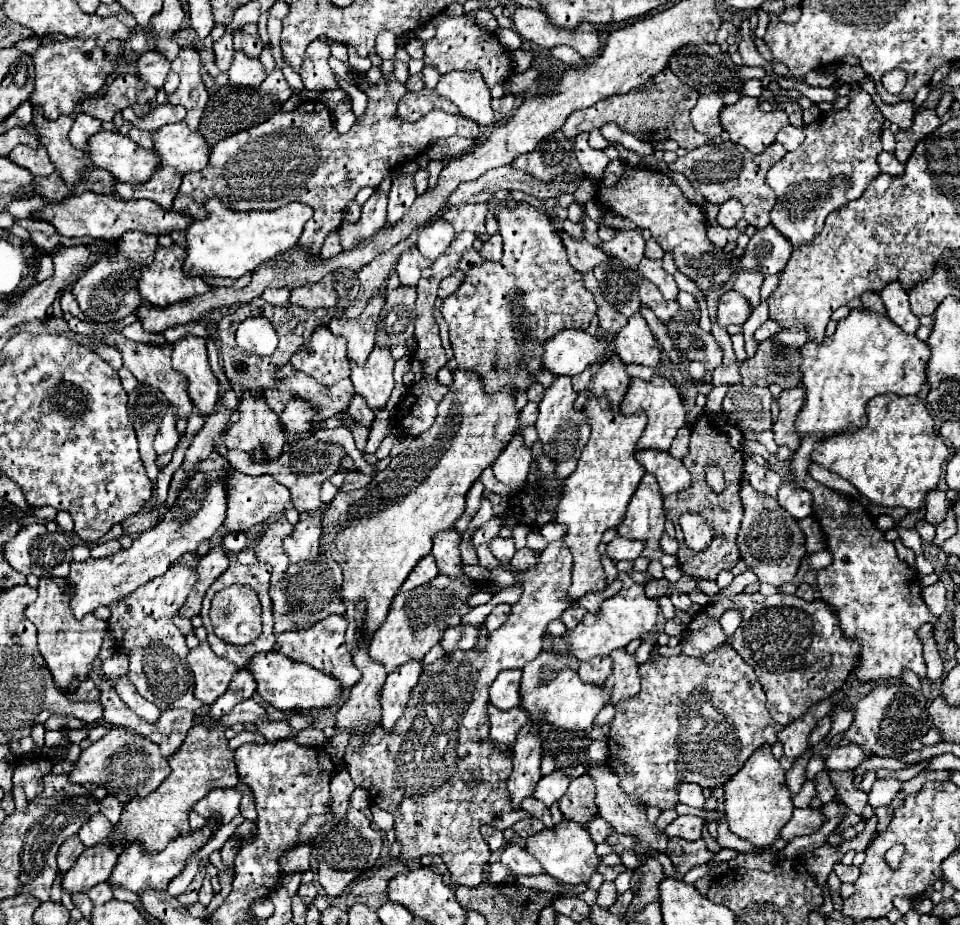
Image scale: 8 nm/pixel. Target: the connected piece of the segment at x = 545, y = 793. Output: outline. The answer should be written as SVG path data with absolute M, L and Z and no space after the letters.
M556 770L556 772L540 778L540 782L536 784L536 790L534 790L532 796L542 800L546 806L552 806L554 802L558 802L562 798L562 794L568 788L568 782L570 780L566 778L566 774L562 770Z

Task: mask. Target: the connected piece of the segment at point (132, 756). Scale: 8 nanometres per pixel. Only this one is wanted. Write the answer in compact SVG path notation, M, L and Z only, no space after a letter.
M112 728L106 736L92 742L78 756L72 772L68 772L70 782L102 786L108 794L116 796L120 804L146 798L160 786L164 776L168 776L168 762L162 756L160 746L150 738L126 728Z

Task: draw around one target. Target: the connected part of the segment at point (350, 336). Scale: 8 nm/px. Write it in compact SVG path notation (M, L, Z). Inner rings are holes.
M384 294L374 296L358 320L334 318L328 326L334 336L342 336L346 340L348 360L352 360L358 366L366 364L366 358L370 356L370 352L374 348L376 322L378 322L382 306L384 306Z

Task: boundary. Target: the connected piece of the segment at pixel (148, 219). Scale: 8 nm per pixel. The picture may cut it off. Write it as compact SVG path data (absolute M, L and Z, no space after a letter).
M86 192L84 196L72 196L66 202L44 206L42 210L34 212L38 220L46 220L56 226L56 232L62 236L92 236L92 238L104 238L104 240L118 240L128 230L140 230L148 234L170 234L172 230L186 230L192 224L192 218L164 210L160 204L152 200L108 200L108 196L100 196L94 192Z

